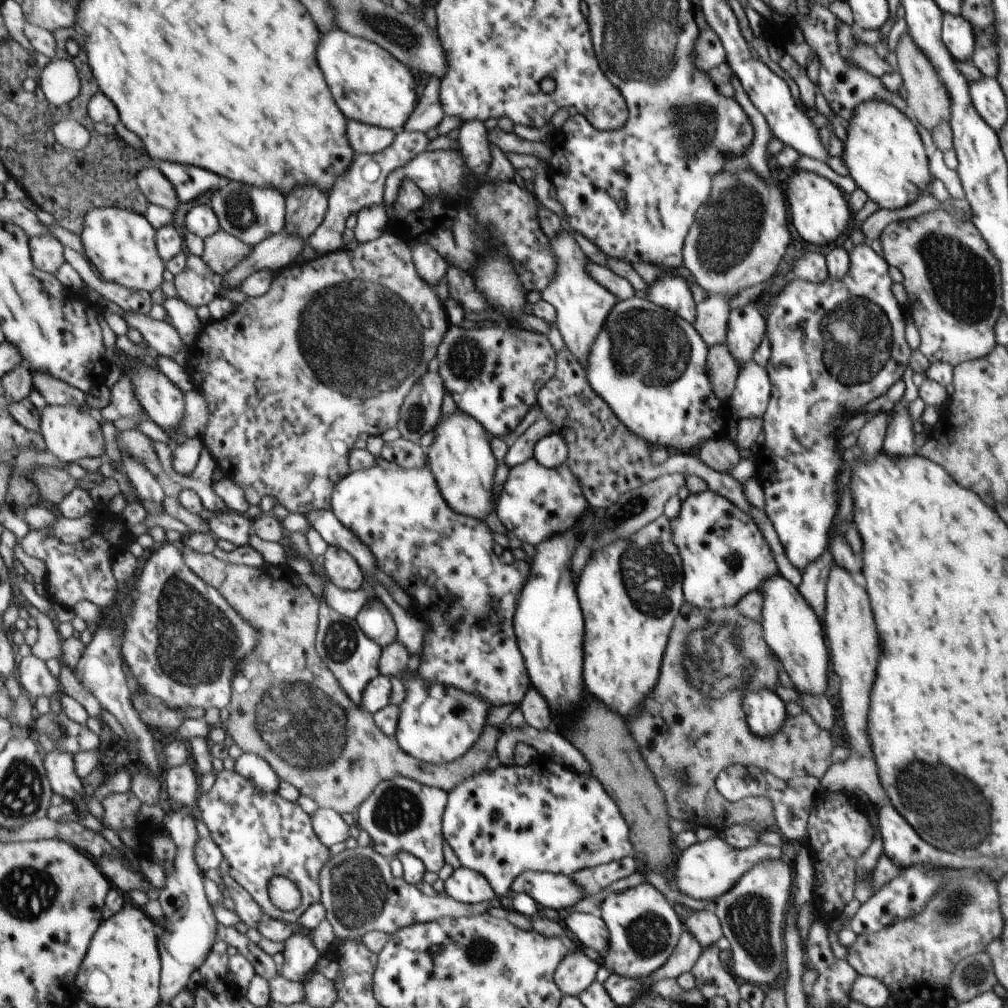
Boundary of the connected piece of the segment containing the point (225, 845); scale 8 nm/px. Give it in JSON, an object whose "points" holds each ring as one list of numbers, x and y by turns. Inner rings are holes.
{"points":[[224,769,217,774,217,782,212,791,201,794,198,812,199,818,202,818,213,831,215,842,228,860,231,866,231,876,256,898,268,916,297,925,297,921,306,914,308,908,322,902,324,892,321,888,321,873,333,856,330,854,330,846,318,837,313,817,308,812,304,812,300,804,288,802,286,798,282,798,276,792,262,793,261,789,253,784,253,781,247,780,235,770],[278,877,290,878,303,893,303,904,296,911,281,910,273,902,270,888,272,881]]}

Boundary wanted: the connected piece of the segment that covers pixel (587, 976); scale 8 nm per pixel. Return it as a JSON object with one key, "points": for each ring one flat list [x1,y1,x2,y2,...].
{"points":[[580,949,565,957,556,975,556,984,562,990,562,995,579,997,595,981,598,964,592,959,589,954,582,954]]}

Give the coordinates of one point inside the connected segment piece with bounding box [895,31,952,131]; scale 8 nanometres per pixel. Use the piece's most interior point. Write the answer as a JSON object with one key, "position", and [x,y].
{"position":[931,102]}

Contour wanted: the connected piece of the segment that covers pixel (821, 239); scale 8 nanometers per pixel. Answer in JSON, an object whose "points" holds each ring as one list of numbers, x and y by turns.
{"points":[[798,169,798,172,794,172,789,179,786,184,786,196,789,197,790,212,794,216,794,228,809,244,834,247,835,245,830,242,842,236,850,222,850,208,844,200,844,194,830,180,813,172]]}

